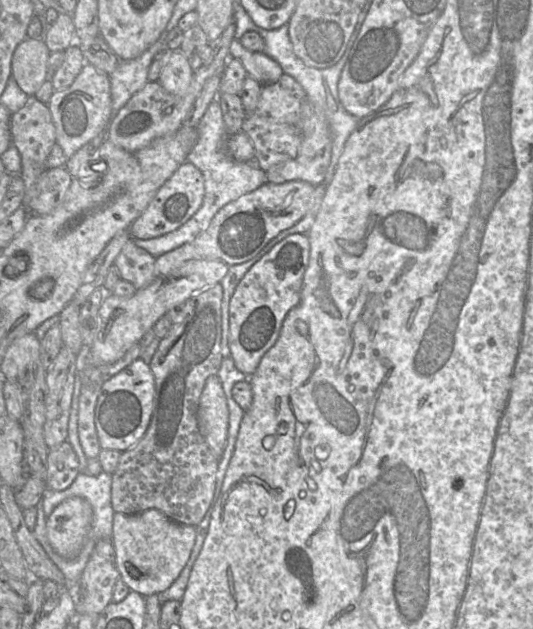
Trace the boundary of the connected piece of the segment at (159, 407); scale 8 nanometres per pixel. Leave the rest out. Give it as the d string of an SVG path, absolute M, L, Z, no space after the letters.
M220 284L208 287L189 298L184 304L191 306L191 314L189 314L183 322L175 322L169 333L160 340L158 348L149 362L150 369L154 376L155 382L155 399L154 409L151 417L149 427L143 438L132 448L121 453L118 466L112 473L112 488L111 488L111 502L115 512L135 514L149 509L156 509L167 515L170 519L186 525L200 525L201 522L206 522L211 511L215 493L216 481L218 471L218 459L212 454L208 444L200 432L198 424L198 407L201 393L205 386L206 380L213 375L216 375L220 369L221 363L224 359L221 353L221 339L222 339L222 298L223 288Z

